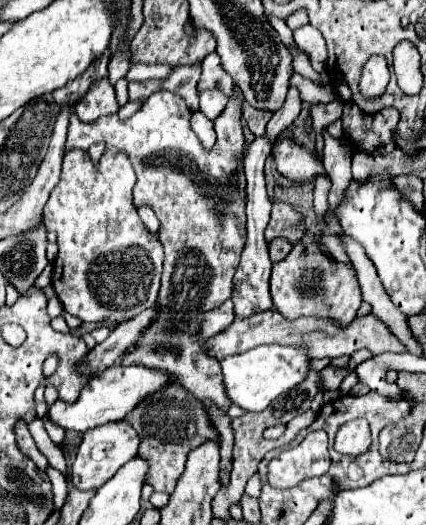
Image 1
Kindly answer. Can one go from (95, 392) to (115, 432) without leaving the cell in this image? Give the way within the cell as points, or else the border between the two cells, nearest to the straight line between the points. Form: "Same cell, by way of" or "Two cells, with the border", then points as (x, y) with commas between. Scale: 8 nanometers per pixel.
Two cells, with the border (82, 435), (85, 434), (87, 430), (93, 430), (94, 427), (102, 426), (104, 423), (118, 422), (122, 419), (125, 419)

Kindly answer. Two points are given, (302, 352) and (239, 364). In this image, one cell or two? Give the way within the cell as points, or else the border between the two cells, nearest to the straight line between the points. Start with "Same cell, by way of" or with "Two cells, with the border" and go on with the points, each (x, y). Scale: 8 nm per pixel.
Same cell, by way of (271, 353)

